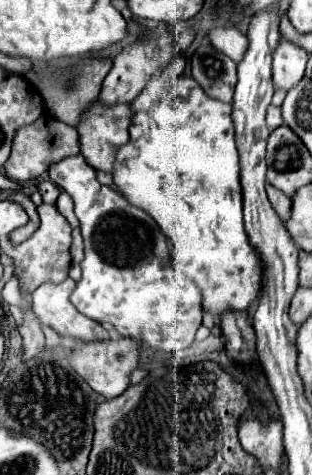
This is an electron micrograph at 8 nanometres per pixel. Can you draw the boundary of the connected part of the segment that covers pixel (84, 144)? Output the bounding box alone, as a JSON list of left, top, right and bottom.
[76,101,132,171]

